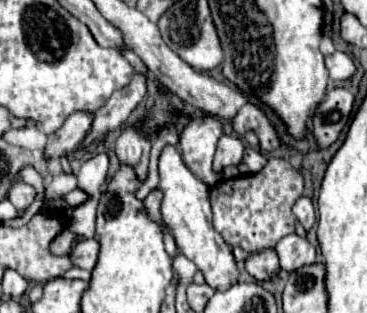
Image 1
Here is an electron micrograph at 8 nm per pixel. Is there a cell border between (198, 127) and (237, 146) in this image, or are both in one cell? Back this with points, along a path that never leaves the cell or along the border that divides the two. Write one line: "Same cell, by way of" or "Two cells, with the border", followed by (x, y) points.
Two cells, with the border (225, 133), (218, 140), (216, 153), (214, 154), (213, 159), (213, 169), (216, 172), (226, 174)

